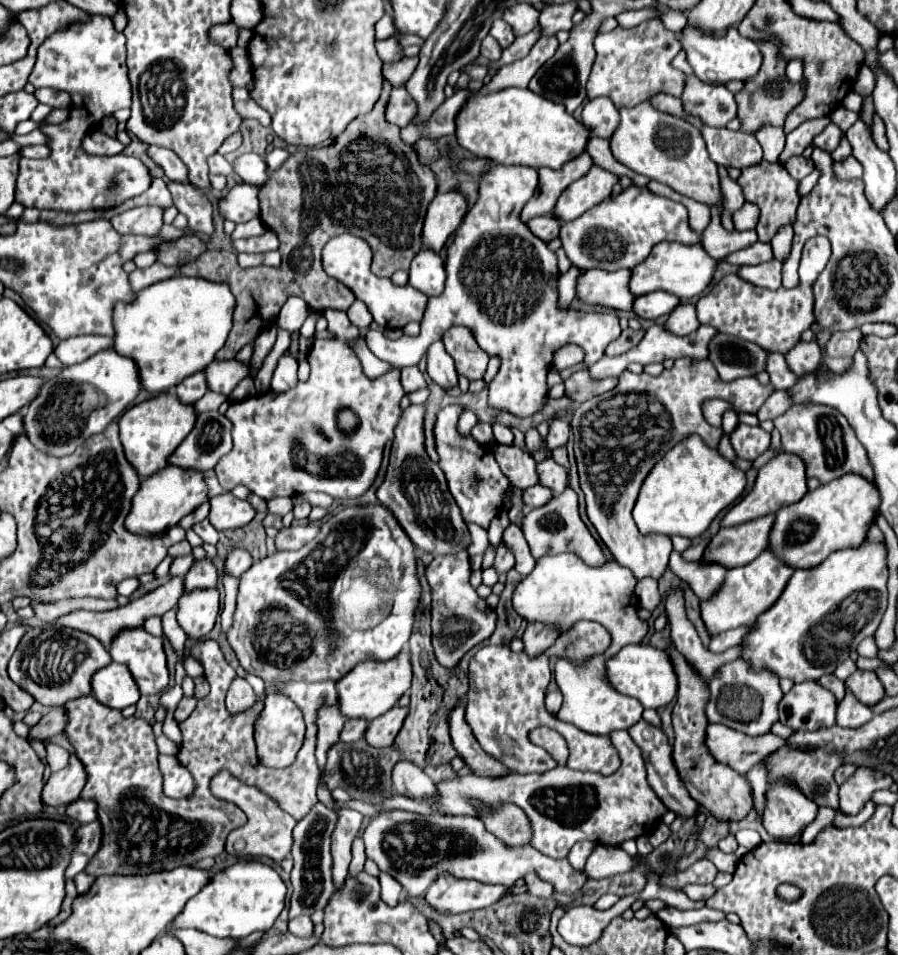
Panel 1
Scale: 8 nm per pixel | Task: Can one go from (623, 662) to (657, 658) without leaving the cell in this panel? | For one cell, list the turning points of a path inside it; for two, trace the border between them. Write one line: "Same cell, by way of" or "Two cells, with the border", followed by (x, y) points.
Same cell, by way of (642, 666)

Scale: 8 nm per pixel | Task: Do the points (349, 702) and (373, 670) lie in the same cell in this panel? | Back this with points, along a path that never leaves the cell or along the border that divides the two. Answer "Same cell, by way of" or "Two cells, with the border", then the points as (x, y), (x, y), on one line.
Same cell, by way of (356, 684)

